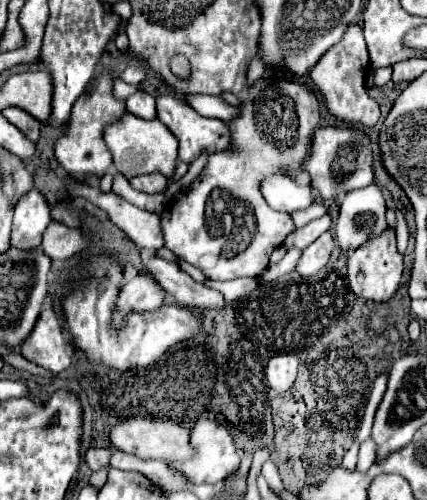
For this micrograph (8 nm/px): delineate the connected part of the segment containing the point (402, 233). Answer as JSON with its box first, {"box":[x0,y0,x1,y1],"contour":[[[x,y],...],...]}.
{"box":[395,210,409,254],"contour":[[[397,210],[395,214],[397,214],[397,248],[403,254],[405,248],[407,248],[407,240],[409,240],[409,228],[407,228],[403,210]]]}

